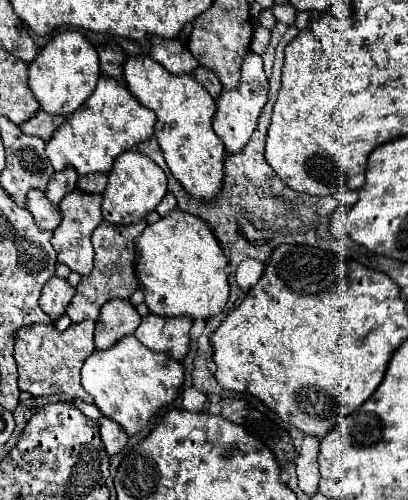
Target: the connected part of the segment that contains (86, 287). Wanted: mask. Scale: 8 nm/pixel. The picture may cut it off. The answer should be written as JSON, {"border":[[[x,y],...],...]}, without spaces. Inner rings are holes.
{"border":[[[139,220],[135,224],[127,226],[113,226],[109,222],[101,222],[91,236],[93,248],[95,248],[95,266],[91,274],[83,276],[77,284],[77,294],[69,302],[65,314],[71,318],[73,324],[79,324],[83,320],[97,320],[99,310],[107,300],[113,298],[129,298],[137,288],[137,276],[135,276],[135,238],[143,232],[147,226],[145,220]]]}

